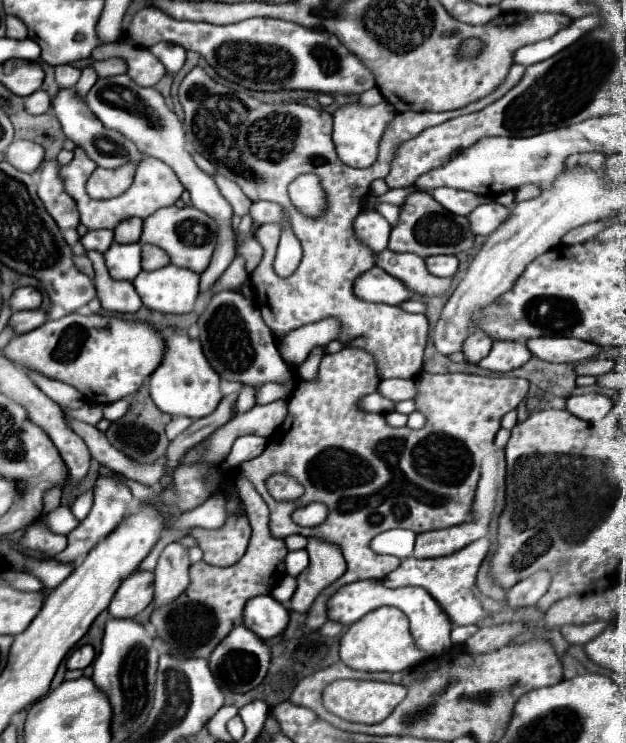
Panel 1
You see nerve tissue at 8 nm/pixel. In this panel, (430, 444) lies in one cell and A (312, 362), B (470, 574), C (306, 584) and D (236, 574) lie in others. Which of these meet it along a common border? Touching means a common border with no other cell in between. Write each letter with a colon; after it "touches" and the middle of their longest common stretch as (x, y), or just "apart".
A: touches (317, 372)
B: touches (390, 572)
C: touches (340, 576)
D: touches (266, 505)

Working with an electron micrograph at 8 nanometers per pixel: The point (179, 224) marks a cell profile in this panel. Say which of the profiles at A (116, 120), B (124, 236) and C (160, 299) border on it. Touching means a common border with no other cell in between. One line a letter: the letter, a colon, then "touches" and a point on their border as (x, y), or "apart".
A: touches (217, 233)
B: touches (142, 231)
C: touches (185, 268)

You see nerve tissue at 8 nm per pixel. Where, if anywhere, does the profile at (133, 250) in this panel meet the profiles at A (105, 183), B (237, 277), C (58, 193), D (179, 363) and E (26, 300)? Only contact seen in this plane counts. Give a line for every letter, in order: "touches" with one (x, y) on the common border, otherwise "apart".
A: apart
B: apart
C: apart
D: apart
E: apart

